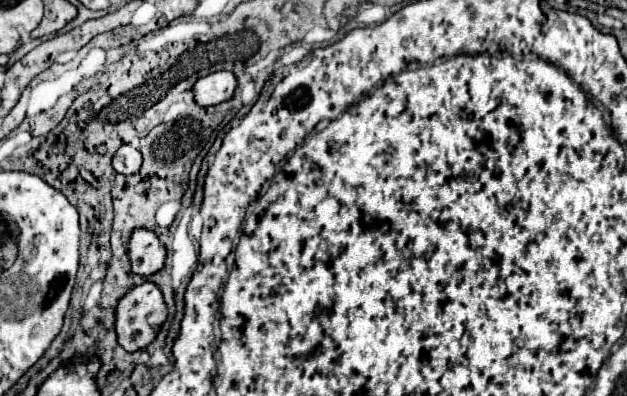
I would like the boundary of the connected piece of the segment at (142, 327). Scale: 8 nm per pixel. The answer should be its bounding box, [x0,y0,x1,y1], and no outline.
[115,281,167,351]

